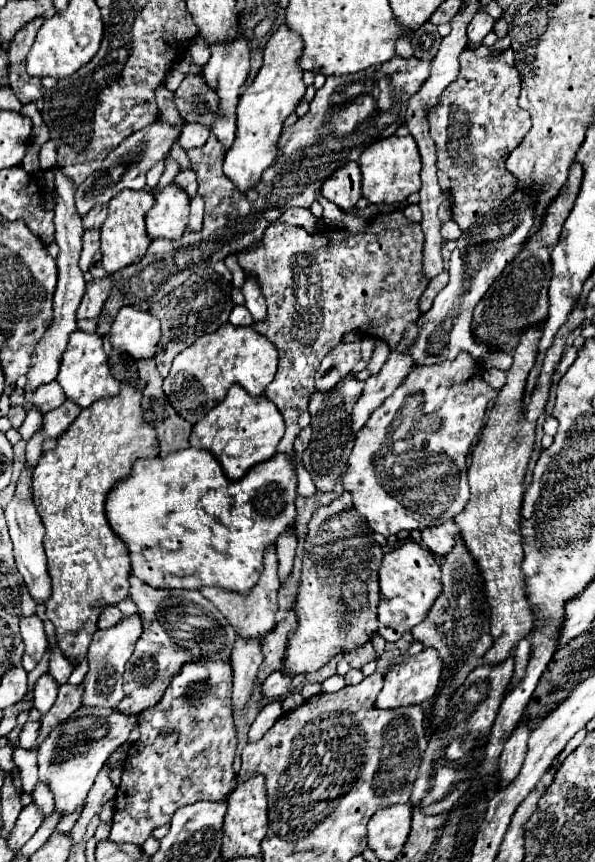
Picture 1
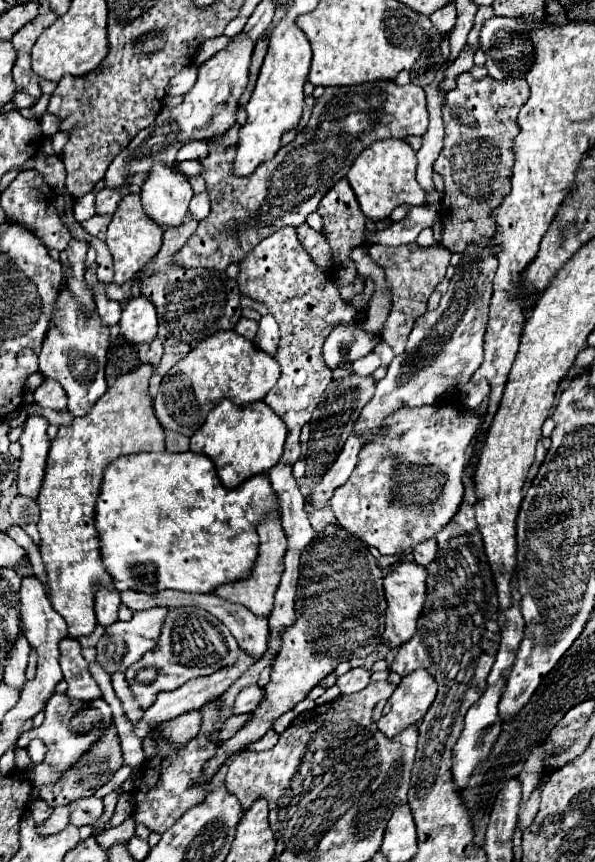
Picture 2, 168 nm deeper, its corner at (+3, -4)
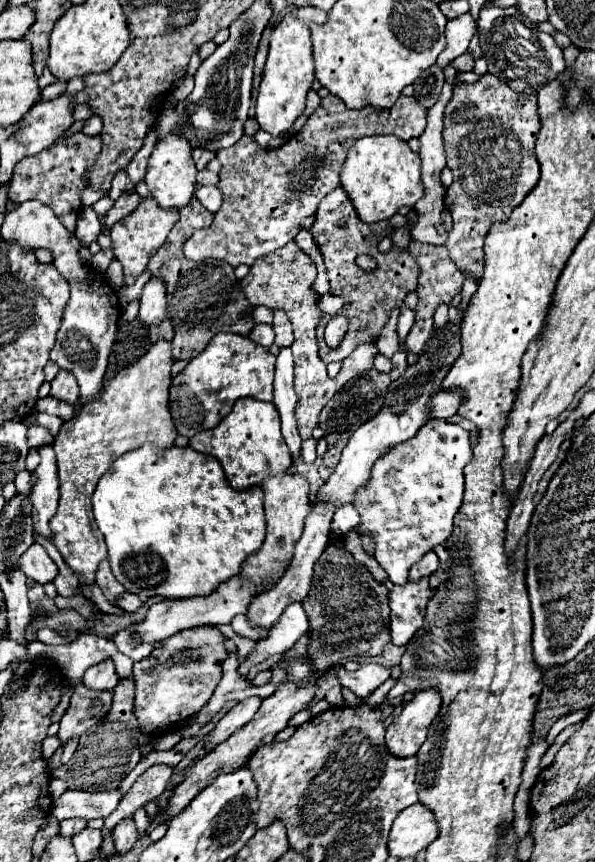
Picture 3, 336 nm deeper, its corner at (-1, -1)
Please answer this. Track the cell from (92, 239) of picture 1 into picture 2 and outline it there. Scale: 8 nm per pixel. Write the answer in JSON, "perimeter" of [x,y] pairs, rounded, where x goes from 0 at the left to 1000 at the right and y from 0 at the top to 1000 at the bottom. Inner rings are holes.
{"perimeter":[[[158,249],[145,256],[138,256],[138,263],[161,277],[178,277],[178,266],[188,256],[188,249]]]}

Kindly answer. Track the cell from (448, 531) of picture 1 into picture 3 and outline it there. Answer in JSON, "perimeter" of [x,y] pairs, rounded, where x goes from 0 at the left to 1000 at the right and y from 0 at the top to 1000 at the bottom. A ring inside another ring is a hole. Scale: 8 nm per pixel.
{"perimeter":[[[723,638],[723,640],[716,640],[716,643],[709,645],[706,652],[699,652],[699,654],[689,659],[689,671],[692,671],[692,673],[706,673],[706,671],[713,671],[713,668],[729,666],[733,661],[736,661],[736,645],[733,645],[729,638]]]}

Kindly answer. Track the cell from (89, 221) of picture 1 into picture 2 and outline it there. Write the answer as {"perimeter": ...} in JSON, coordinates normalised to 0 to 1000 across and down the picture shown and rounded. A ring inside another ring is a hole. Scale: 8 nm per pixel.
{"perimeter":[[[168,219],[161,224],[161,247],[188,249],[198,242],[198,233],[205,233],[202,219]]]}

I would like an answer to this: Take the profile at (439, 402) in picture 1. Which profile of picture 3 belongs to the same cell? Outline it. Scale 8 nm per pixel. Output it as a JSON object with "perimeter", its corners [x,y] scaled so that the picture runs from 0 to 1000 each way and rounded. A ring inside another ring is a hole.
{"perimeter":[[[726,485],[692,508],[659,517],[652,527],[639,529],[625,541],[625,552],[615,564],[598,568],[595,589],[605,596],[605,608],[598,613],[605,619],[615,619],[629,626],[629,647],[652,664],[652,671],[662,677],[682,675],[692,652],[703,652],[719,638],[743,631],[760,617],[760,601],[770,594],[780,573],[776,545],[790,534],[790,503],[770,492],[750,490],[746,485]]]}

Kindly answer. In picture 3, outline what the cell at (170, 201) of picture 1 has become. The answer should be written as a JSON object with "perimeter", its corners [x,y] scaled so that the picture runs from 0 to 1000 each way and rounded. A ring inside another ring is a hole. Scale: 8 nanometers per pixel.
{"perimeter":[[[276,160],[276,165],[266,165],[255,174],[255,181],[249,186],[245,195],[245,216],[252,220],[252,227],[266,234],[269,241],[309,241],[319,237],[326,223],[329,223],[329,193],[319,181],[323,172],[309,160]]]}

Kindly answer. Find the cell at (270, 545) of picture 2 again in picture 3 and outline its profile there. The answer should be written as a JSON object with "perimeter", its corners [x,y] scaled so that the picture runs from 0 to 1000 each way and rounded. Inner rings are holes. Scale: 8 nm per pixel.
{"perimeter":[[[464,550],[450,552],[440,559],[444,568],[444,594],[447,594],[447,624],[437,638],[420,643],[420,647],[407,654],[403,671],[430,677],[430,687],[450,687],[457,680],[474,671],[477,661],[484,659],[484,650],[491,650],[491,638],[497,626],[508,619],[511,601],[518,596],[518,559],[504,550]]]}

